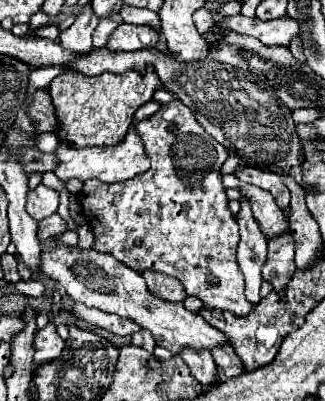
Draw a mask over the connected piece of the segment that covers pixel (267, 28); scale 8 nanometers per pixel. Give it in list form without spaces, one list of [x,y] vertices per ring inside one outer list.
[[[231,16],[219,22],[225,30],[235,30],[239,34],[255,36],[267,46],[289,46],[289,42],[299,36],[299,22],[291,16],[283,16],[277,20],[259,20],[259,18],[247,18],[247,16]]]

